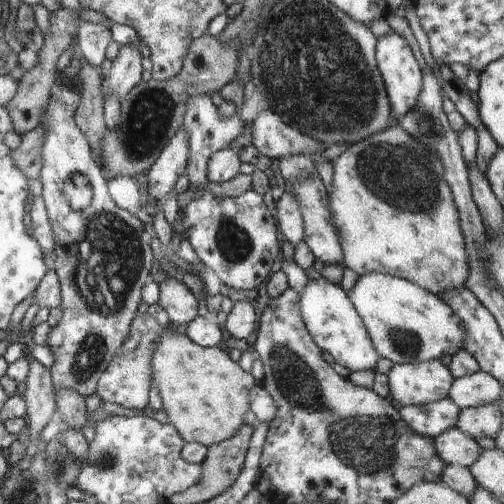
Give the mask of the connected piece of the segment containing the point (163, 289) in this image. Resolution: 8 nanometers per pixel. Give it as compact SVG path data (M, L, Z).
M173 277L166 278L158 286L160 298L157 303L166 310L170 323L187 325L196 318L199 306L197 298L184 283Z

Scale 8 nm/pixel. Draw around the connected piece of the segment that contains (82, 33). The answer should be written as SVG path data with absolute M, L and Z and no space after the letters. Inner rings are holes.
M83 22L77 32L78 49L81 55L92 64L100 67L106 58L106 48L113 41L111 28L105 24Z

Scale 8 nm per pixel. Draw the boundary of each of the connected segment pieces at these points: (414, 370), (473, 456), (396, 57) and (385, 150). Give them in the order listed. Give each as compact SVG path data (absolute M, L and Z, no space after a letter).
M440 359L393 363L387 374L390 398L401 406L418 406L449 397L453 383L449 366Z
M458 427L446 430L444 434L436 436L433 444L438 456L445 464L455 464L469 469L480 458L484 449L468 434L464 434Z
M393 30L381 38L378 38L376 44L376 64L382 75L388 102L390 102L390 112L395 121L399 121L404 114L416 106L416 100L420 98L422 92L422 72L408 42Z
M398 122L384 130L380 130L376 134L372 134L372 136L368 136L368 138L364 138L364 140L360 140L360 142L354 143L332 163L334 177L332 190L329 193L329 206L330 212L332 212L332 222L336 226L338 240L340 240L340 246L342 247L345 267L353 270L358 276L372 273L397 276L439 297L443 294L451 293L452 290L462 289L465 286L470 274L470 268L468 267L468 256L465 251L465 240L460 226L459 214L454 204L450 186L444 180L442 162L440 162L440 158L435 157L434 152L430 152L424 144L420 144L420 141L410 136Z

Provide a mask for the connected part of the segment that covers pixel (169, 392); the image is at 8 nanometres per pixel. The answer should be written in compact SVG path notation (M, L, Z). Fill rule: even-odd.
M167 328L163 333L159 335L160 342L159 348L156 349L154 356L154 368L155 368L155 378L156 378L156 386L158 387L160 396L162 397L162 410L166 412L166 416L168 416L169 423L174 425L174 428L178 431L178 434L183 438L186 443L200 443L204 446L212 446L212 444L220 444L220 442L224 442L224 440L228 440L232 438L238 430L240 430L240 426L244 424L244 415L248 410L250 410L250 391L255 387L255 380L252 378L252 375L249 372L246 372L239 363L234 362L230 355L227 353L227 349L223 346L218 347L201 347L197 344L194 344L188 338L187 334L178 334L178 332L172 332L172 330L168 330Z

